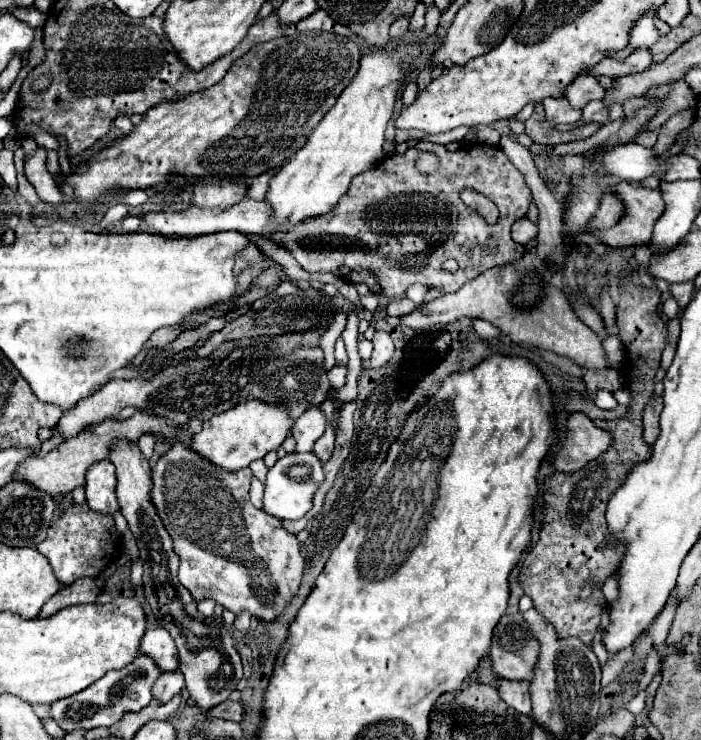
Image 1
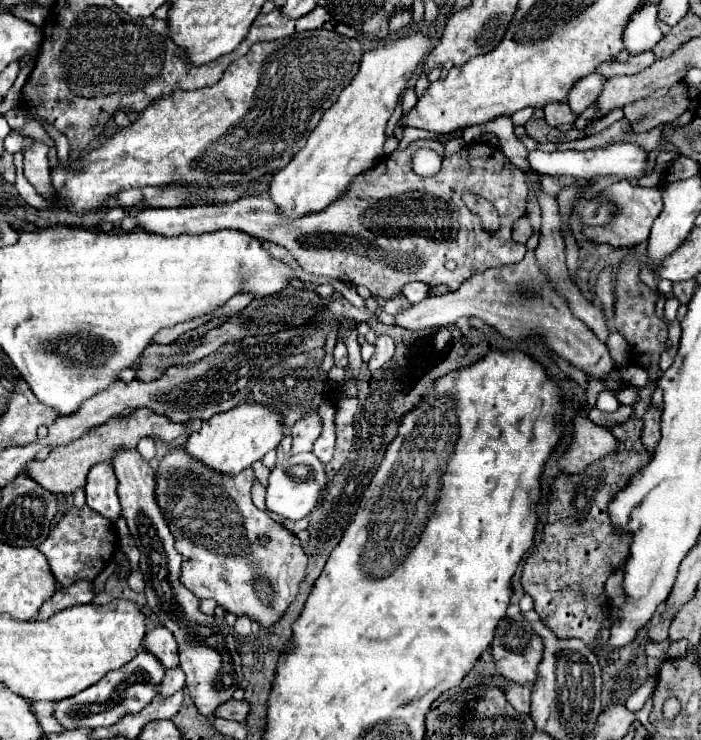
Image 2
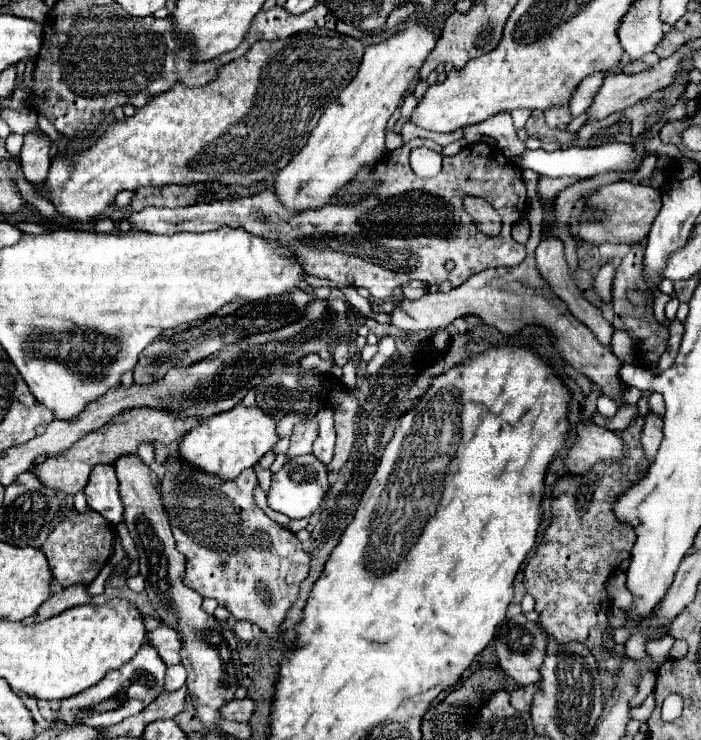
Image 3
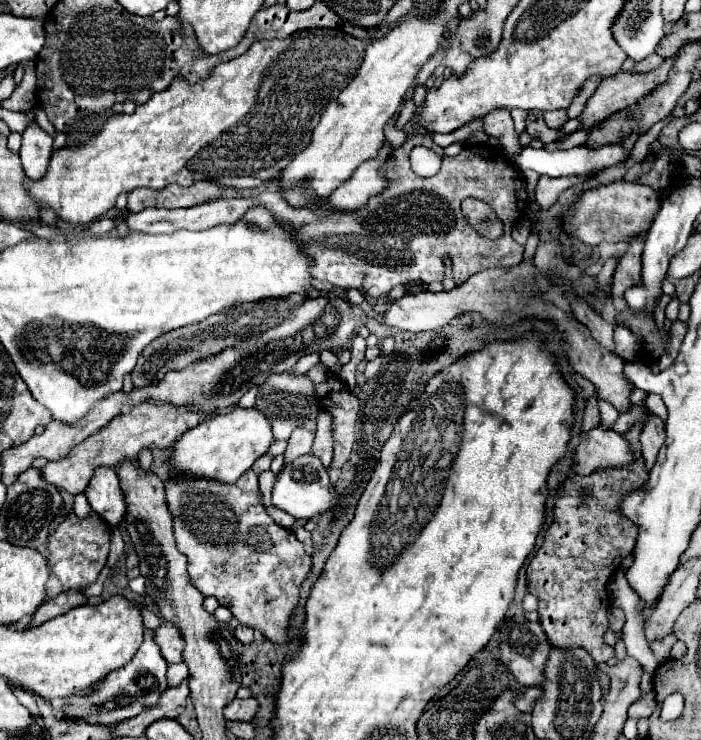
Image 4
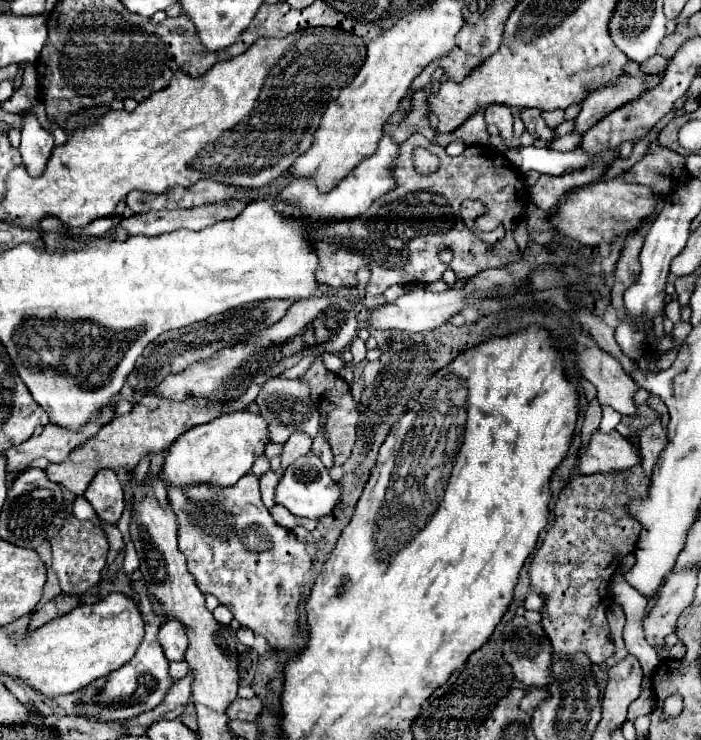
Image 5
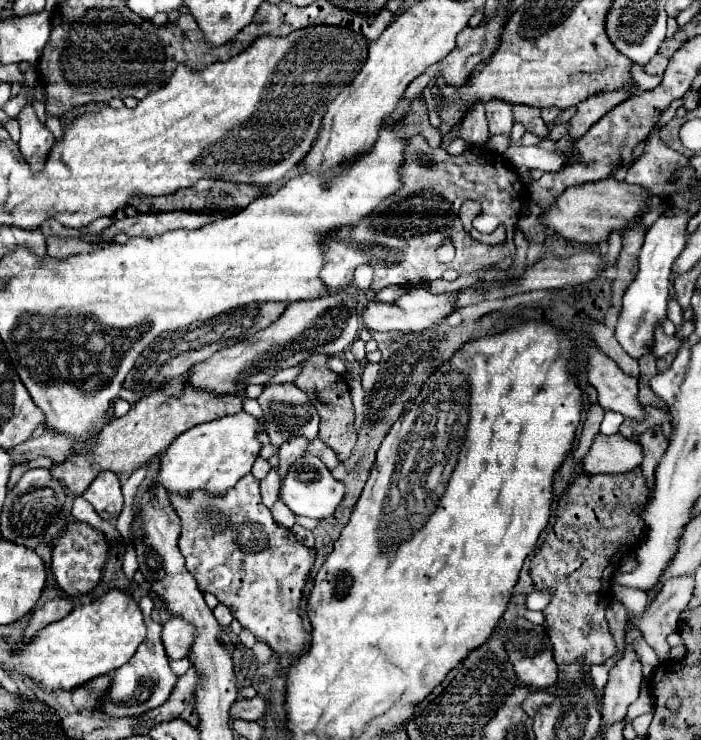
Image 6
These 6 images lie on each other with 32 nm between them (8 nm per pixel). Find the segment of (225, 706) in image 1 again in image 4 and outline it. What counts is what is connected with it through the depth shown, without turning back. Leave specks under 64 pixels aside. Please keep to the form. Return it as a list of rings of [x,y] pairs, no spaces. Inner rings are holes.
[[[234,698],[226,708],[224,708],[224,718],[226,720],[238,720],[238,722],[250,722],[258,710],[258,700],[256,698]]]

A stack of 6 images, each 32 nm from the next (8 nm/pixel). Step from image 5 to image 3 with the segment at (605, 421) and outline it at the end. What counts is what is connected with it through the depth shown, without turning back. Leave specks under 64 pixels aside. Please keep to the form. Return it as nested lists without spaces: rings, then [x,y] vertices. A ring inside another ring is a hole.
[[[600,394],[598,396],[598,410],[600,410],[600,414],[604,414],[604,416],[614,416],[616,414],[616,410],[618,410],[618,404],[612,400],[612,396],[606,396],[606,394]]]

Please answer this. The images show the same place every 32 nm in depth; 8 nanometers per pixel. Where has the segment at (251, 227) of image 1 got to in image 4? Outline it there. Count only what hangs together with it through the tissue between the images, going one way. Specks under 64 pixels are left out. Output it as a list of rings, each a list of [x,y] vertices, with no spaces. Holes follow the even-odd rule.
[[[410,138],[396,148],[394,156],[382,166],[382,176],[388,180],[382,194],[370,198],[364,208],[354,212],[330,208],[294,210],[284,204],[278,192],[264,190],[254,198],[214,200],[190,208],[144,208],[138,214],[130,214],[126,224],[132,232],[146,234],[172,234],[176,230],[200,232],[214,228],[216,224],[234,224],[246,214],[246,210],[264,206],[276,220],[280,220],[280,226],[294,230],[302,252],[312,260],[310,274],[314,278],[330,282],[336,288],[366,288],[374,298],[386,298],[398,284],[442,282],[444,256],[450,256],[454,262],[452,274],[456,286],[486,268],[510,268],[520,264],[524,258],[524,246],[514,242],[510,230],[524,216],[528,196],[522,172],[514,168],[510,158],[500,148],[488,144],[468,144],[458,156],[444,156],[442,168],[436,176],[420,178],[412,172],[408,160],[414,146],[426,146],[444,156],[442,148],[430,138]],[[468,196],[488,202],[504,222],[504,234],[498,240],[482,238],[468,224],[468,218],[460,208],[462,200]]]

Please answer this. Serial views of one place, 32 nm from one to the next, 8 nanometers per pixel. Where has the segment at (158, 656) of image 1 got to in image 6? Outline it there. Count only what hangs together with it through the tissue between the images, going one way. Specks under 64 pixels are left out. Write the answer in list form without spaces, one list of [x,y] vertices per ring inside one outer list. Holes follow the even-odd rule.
[[[170,618],[164,626],[162,626],[162,644],[166,650],[166,656],[170,660],[180,660],[186,658],[188,648],[194,640],[194,628],[192,624],[186,624],[180,618]]]

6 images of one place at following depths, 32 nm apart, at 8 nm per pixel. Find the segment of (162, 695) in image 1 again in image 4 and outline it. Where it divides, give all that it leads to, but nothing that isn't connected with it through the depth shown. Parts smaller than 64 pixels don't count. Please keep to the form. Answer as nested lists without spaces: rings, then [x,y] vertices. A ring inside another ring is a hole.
[[[184,662],[170,664],[166,676],[168,676],[168,686],[170,686],[170,688],[172,688],[172,686],[180,686],[180,684],[186,680],[186,676],[188,676],[188,668],[184,666]]]

